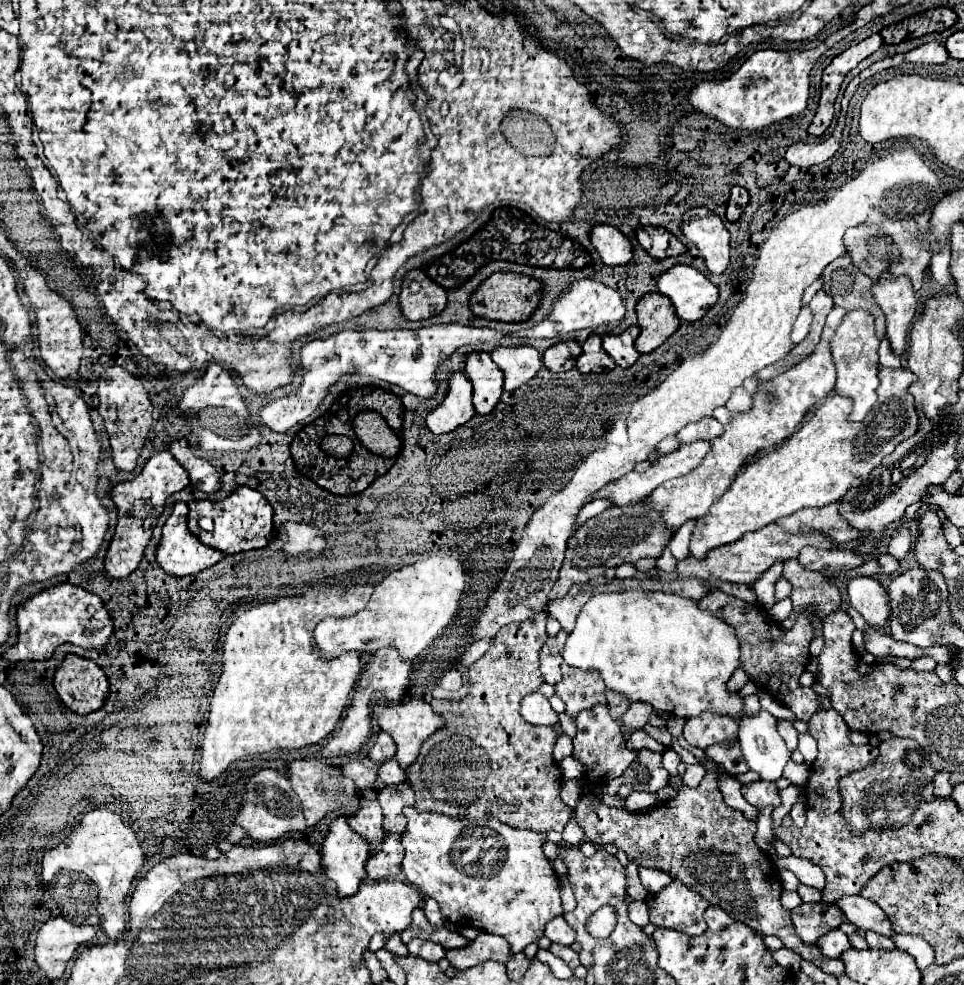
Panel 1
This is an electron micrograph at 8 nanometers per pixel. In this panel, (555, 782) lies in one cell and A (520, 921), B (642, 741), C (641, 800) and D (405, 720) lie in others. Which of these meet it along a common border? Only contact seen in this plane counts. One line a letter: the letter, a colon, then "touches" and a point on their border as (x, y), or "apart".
A: touches (478, 818)
B: apart
C: apart
D: touches (430, 734)

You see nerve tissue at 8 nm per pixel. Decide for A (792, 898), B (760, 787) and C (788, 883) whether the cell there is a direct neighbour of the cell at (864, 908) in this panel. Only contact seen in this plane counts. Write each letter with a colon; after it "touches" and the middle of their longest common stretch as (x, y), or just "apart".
A: apart
B: apart
C: apart

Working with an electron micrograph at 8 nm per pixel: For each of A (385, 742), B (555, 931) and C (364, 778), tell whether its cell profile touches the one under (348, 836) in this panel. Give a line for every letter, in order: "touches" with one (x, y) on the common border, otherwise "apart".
A: apart
B: apart
C: apart

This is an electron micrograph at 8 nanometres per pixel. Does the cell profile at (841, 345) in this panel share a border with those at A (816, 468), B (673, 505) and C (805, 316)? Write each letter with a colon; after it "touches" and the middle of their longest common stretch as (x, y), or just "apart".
A: touches (852, 402)
B: touches (831, 353)
C: apart

